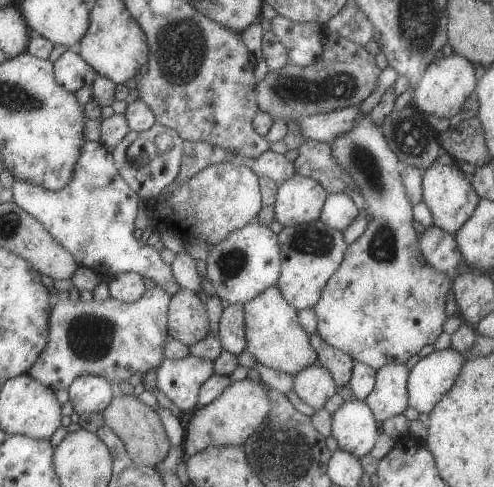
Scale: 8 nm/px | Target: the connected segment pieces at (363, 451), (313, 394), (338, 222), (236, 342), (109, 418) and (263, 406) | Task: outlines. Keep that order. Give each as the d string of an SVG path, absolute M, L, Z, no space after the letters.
M359 399L344 402L342 407L338 408L338 411L332 415L332 437L338 441L339 450L354 454L358 458L369 454L374 448L379 434L378 422L368 404Z
M318 360L294 374L294 392L314 411L322 409L337 394L338 387L330 372Z
M333 193L323 205L319 220L333 230L344 231L354 222L359 212L349 195Z
M232 304L223 310L219 323L218 340L222 350L238 356L246 349L244 305Z
M115 392L114 398L103 411L105 425L112 428L125 445L129 458L138 465L156 467L170 452L171 444L168 439L163 421L150 406L138 399L134 394Z
M242 380L233 382L230 388L222 392L216 400L207 406L196 408L189 426L186 424L186 440L183 450L186 456L201 452L210 446L236 446L242 447L250 438L254 430L258 430L261 424L270 414L270 398L266 388L259 380Z

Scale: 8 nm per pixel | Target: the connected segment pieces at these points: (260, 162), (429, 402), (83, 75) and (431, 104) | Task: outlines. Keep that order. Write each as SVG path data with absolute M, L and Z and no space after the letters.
M270 149L247 163L248 167L258 174L258 177L272 178L278 185L286 182L296 173L292 160L290 161L286 156L277 154Z
M454 348L434 351L410 369L407 381L408 406L419 414L430 414L434 406L454 386L462 366L467 362Z
M70 50L64 52L53 63L53 72L56 82L70 90L72 94L84 86L93 85L98 76L94 68L91 68L78 53L74 54Z
M451 54L436 58L428 64L426 72L414 86L414 106L426 116L432 115L438 118L450 119L462 112L464 102L476 91L478 80L476 80L476 70L474 64L469 62L464 56Z

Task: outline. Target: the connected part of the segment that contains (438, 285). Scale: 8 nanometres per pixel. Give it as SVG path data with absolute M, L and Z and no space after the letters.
M364 114L362 120L356 120L350 132L334 138L328 144L332 148L334 160L342 166L346 176L354 180L354 186L364 198L372 218L364 234L347 246L340 267L322 288L320 300L313 308L317 315L317 334L330 346L354 358L355 363L364 363L376 371L388 364L405 364L409 358L418 355L424 346L434 345L443 334L452 276L432 268L426 258L419 254L420 228L414 219L414 204L406 194L402 176L397 170L399 159L390 150L384 134L379 132L371 116Z

